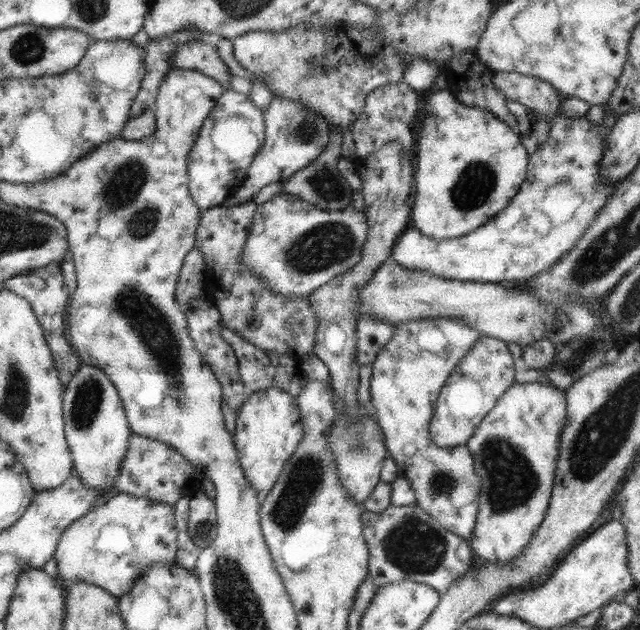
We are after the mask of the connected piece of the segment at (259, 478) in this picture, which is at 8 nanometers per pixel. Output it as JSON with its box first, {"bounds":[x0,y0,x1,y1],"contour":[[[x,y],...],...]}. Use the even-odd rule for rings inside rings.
{"bounds":[233,388,303,498],"contour":[[[271,388],[252,393],[245,398],[237,414],[237,430],[233,432],[237,459],[247,480],[262,498],[275,484],[283,470],[283,465],[295,454],[303,438],[303,422],[297,408],[296,398]]]}

